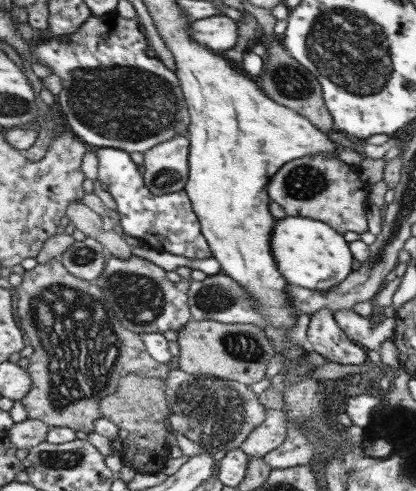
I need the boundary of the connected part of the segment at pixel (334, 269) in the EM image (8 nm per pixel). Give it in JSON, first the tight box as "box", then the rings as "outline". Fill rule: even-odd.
{"box":[269,217,351,291],"outline":[[[294,217],[278,219],[274,234],[270,233],[269,245],[274,263],[282,270],[282,278],[288,285],[325,291],[332,285],[343,281],[351,272],[351,252],[341,234],[332,230],[326,223],[311,218]]]}

